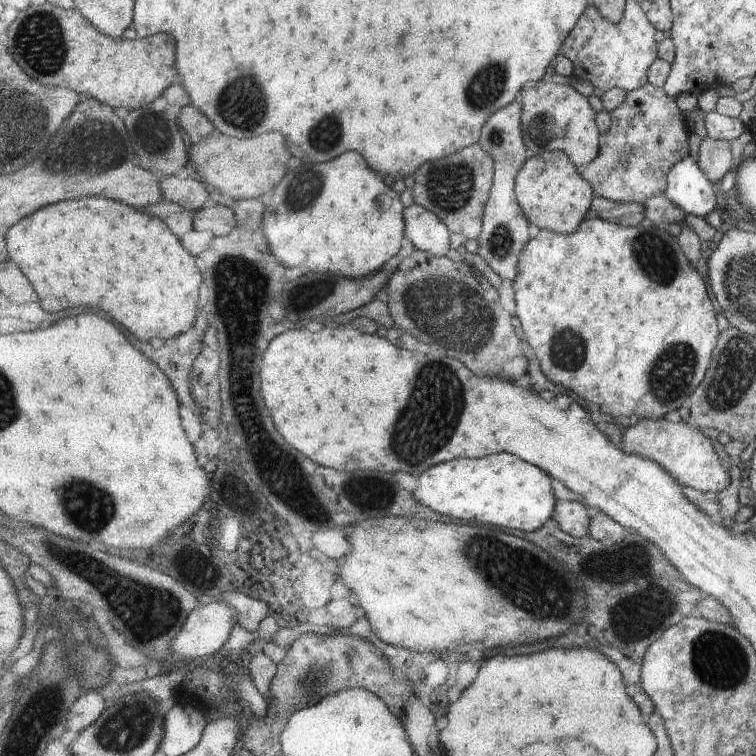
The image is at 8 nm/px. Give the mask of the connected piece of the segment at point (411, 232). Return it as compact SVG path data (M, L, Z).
M413 204L404 213L406 237L421 252L429 252L435 258L445 257L451 248L451 231L437 216L421 205Z

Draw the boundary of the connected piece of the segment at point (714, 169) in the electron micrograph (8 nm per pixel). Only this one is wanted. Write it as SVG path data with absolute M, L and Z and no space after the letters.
M707 136L700 140L697 166L711 184L717 185L722 176L733 166L736 148L734 143L725 140L711 140Z

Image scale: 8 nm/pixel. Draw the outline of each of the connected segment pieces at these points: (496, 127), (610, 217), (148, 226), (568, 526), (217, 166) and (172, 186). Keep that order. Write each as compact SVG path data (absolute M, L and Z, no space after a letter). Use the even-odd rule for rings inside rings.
M518 99L495 112L487 120L487 124L483 126L482 137L479 140L483 150L493 156L496 170L493 189L486 204L483 232L477 240L479 246L477 253L501 279L511 280L513 283L519 274L519 256L535 233L525 212L519 206L515 194L515 178L518 177L519 172L528 161L525 159L525 144L523 144L522 110L521 99Z
M595 196L591 210L597 213L597 218L602 218L619 226L634 227L644 221L642 204L621 204Z
M102 196L47 205L10 228L6 249L10 260L31 280L41 306L49 312L81 304L97 306L144 341L153 338L168 341L189 332L196 324L199 290L205 283L198 257L185 250L178 235L166 222L151 216L145 209Z
M558 501L553 519L563 532L581 538L591 534L591 513L592 510L581 502Z
M215 131L210 137L193 143L188 153L201 180L233 200L266 199L285 178L287 164L293 158L287 148L287 138L279 132L240 139Z
M164 176L159 182L161 192L167 201L181 205L185 210L196 212L210 204L209 192L203 182L195 178Z

